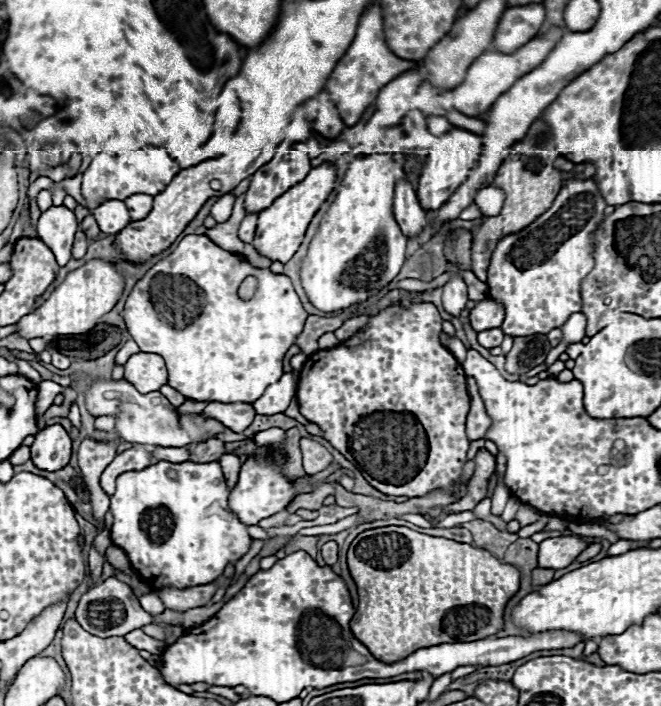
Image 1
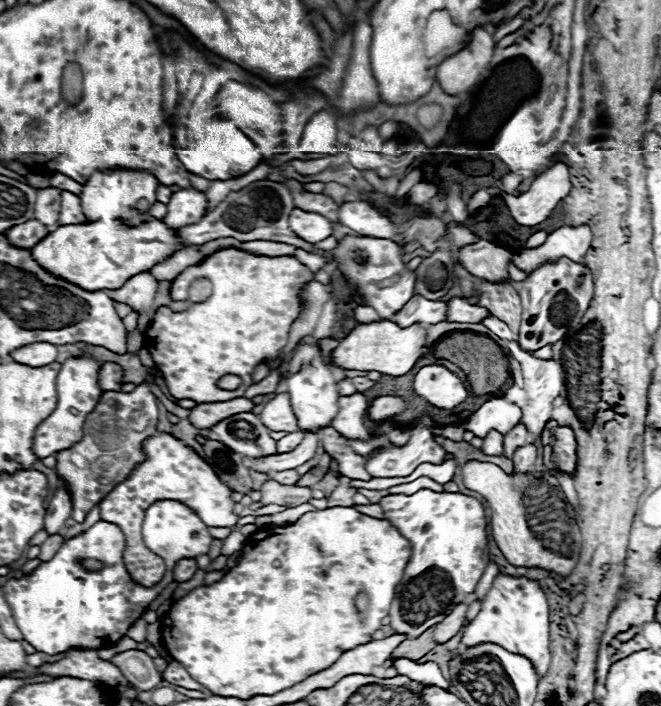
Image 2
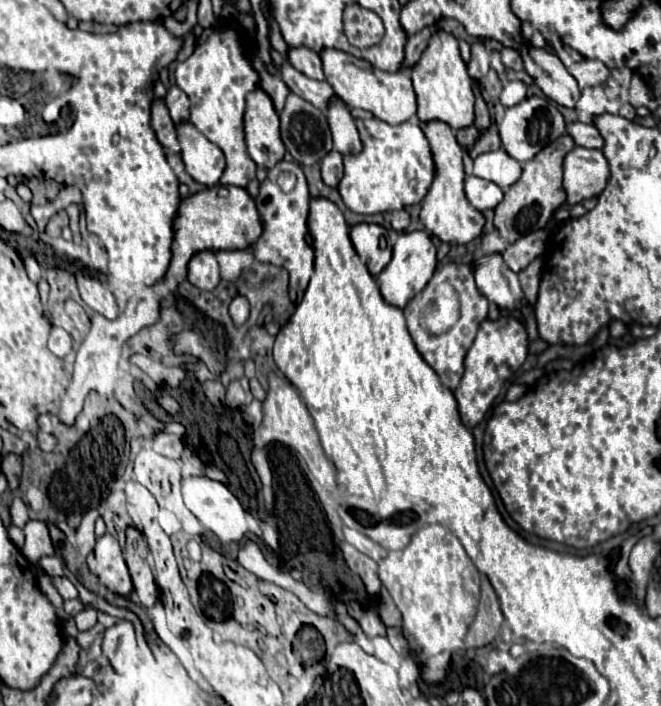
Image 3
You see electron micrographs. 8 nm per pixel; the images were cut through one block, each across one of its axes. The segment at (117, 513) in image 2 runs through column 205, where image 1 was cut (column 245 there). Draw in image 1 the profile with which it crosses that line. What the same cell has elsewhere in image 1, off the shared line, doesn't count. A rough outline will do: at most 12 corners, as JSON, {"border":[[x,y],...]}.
{"border":[[272,456],[242,464],[228,504],[258,524],[296,498],[294,482]]}

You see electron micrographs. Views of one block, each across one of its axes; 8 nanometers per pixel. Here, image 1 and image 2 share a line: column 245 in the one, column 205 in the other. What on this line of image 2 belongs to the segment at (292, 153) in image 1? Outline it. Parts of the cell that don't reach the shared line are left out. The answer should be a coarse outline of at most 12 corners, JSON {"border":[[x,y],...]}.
{"border":[[178,190],[166,204],[168,228],[196,224],[206,210],[206,194]]}

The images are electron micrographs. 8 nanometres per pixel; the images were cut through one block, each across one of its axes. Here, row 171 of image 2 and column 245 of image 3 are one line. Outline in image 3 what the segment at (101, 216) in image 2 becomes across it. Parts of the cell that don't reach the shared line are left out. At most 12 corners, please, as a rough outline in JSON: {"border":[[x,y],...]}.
{"border":[[260,88],[246,96],[248,154],[270,170],[284,158],[278,112]]}

